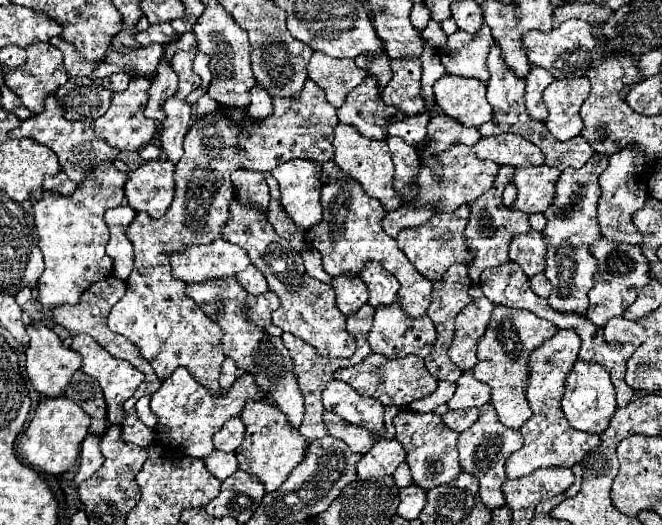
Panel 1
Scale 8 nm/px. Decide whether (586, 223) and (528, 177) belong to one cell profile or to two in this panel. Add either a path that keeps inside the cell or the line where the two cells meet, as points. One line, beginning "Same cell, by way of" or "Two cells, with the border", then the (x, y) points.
Two cells, with the border (544, 214), (544, 211), (546, 211), (546, 209), (552, 204), (552, 201), (554, 200), (555, 186), (557, 180), (560, 178), (561, 172)

